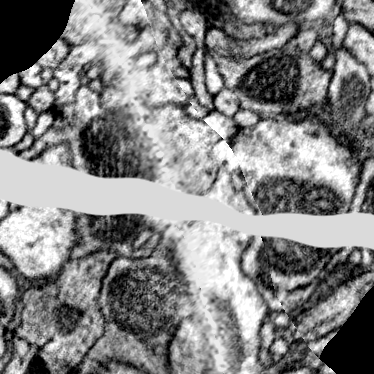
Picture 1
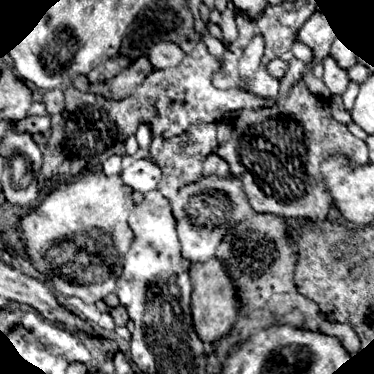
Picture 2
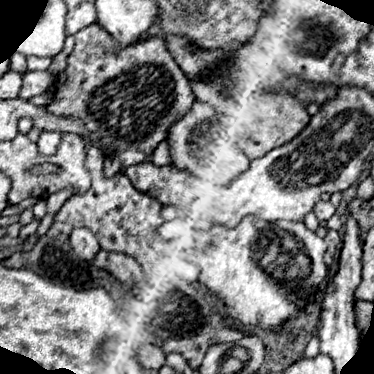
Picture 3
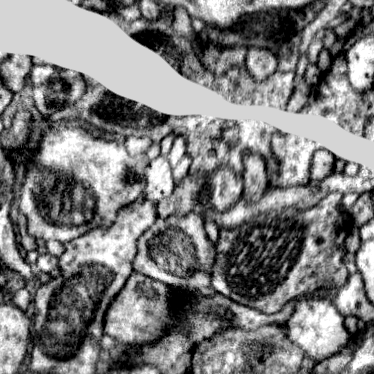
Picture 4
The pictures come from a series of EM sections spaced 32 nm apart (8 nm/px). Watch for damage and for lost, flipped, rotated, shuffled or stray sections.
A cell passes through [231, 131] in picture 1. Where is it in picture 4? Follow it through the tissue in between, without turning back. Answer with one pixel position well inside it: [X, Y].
[159, 181]

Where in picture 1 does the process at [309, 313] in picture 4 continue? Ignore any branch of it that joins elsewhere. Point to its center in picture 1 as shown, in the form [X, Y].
[37, 237]

